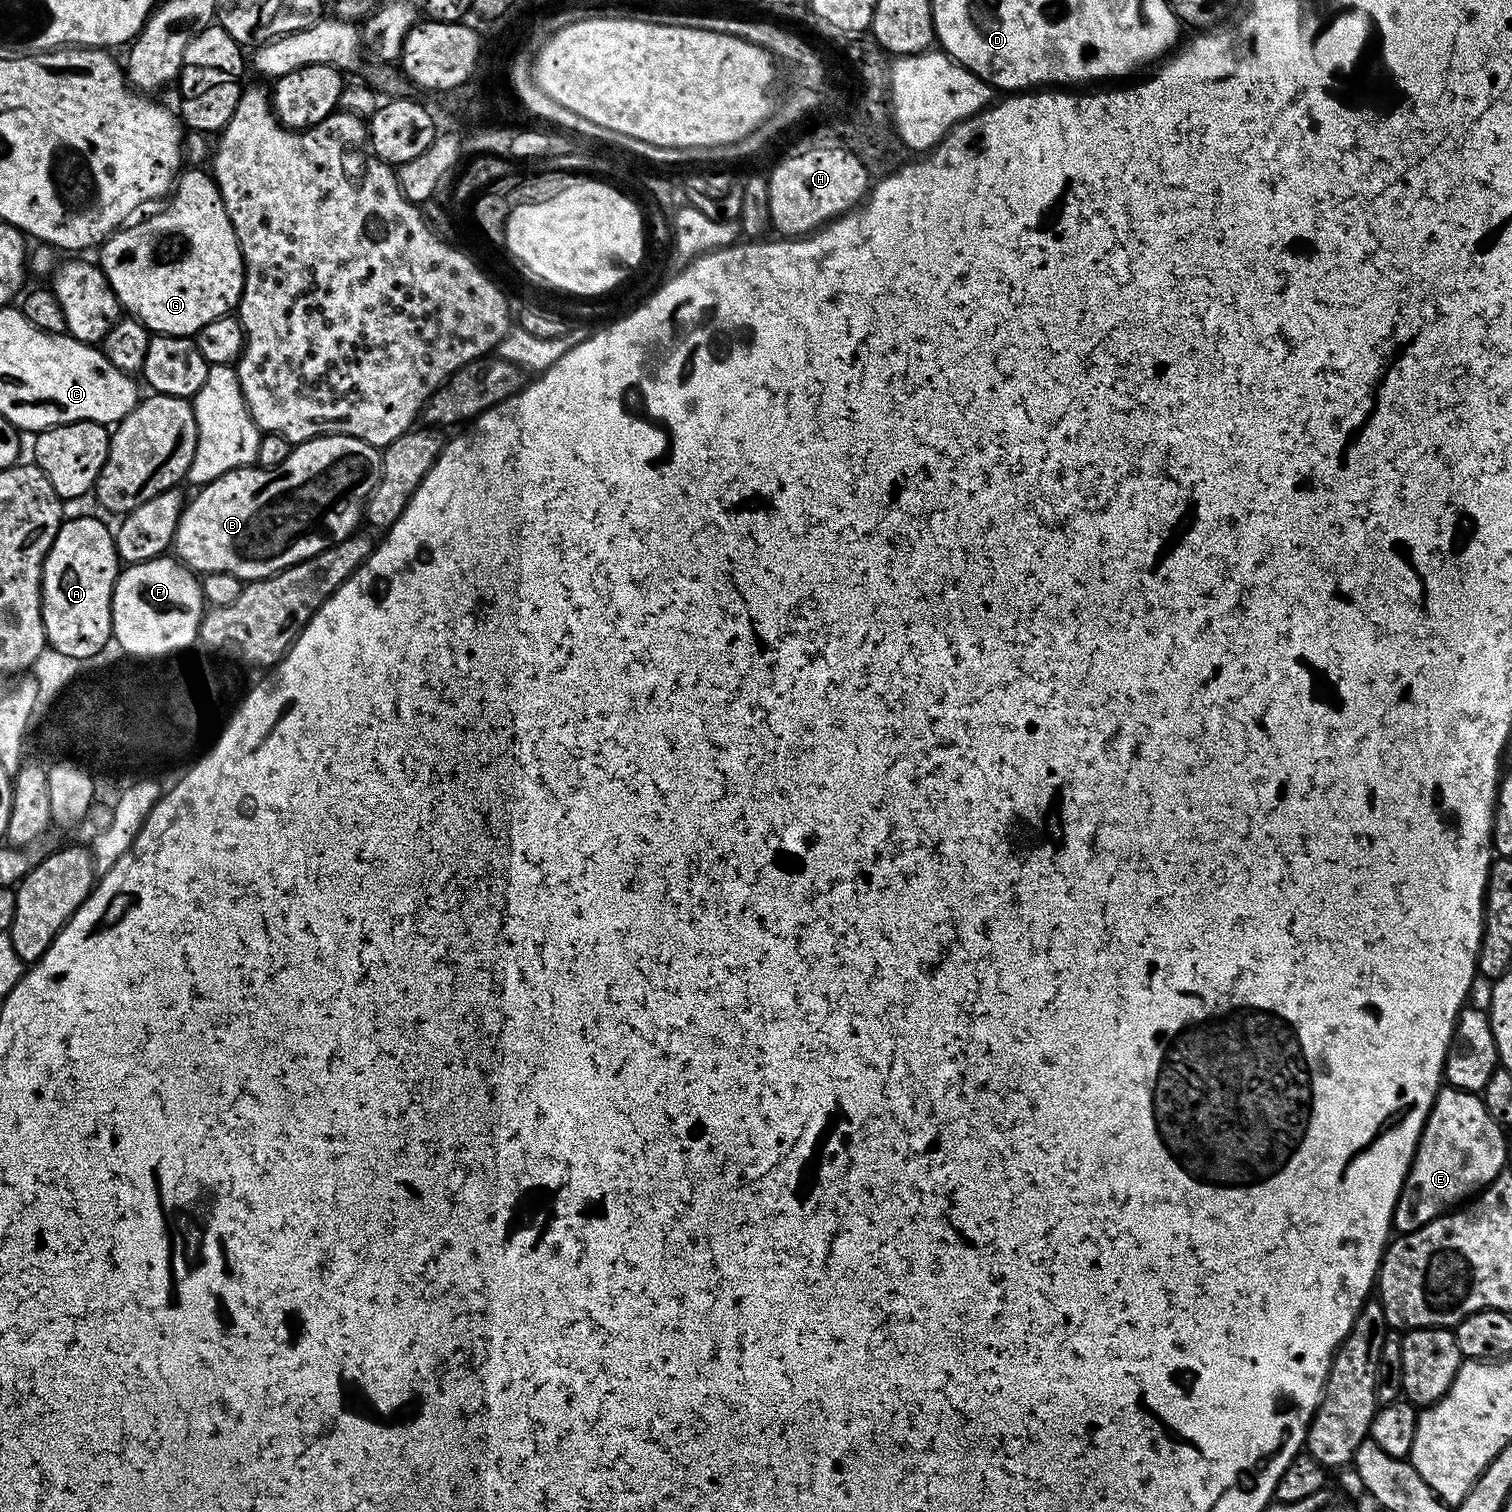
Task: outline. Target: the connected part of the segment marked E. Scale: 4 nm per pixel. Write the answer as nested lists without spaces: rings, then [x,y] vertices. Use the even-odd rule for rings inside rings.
[[[1451,1086],[1441,1087],[1432,1103],[1428,1121],[1424,1123],[1412,1169],[1392,1215],[1395,1231],[1403,1234],[1418,1230],[1487,1188],[1507,1165],[1504,1163],[1508,1160],[1508,1140],[1504,1135],[1505,1129],[1490,1118],[1477,1093],[1463,1092]]]

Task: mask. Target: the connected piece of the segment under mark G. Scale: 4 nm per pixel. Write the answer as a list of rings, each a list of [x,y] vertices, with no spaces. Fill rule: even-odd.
[[[187,172],[161,212],[145,224],[125,227],[124,238],[103,241],[98,263],[125,313],[140,320],[151,333],[192,338],[241,303],[246,292],[246,260],[213,177]],[[114,248],[120,253],[120,264],[114,264]]]

